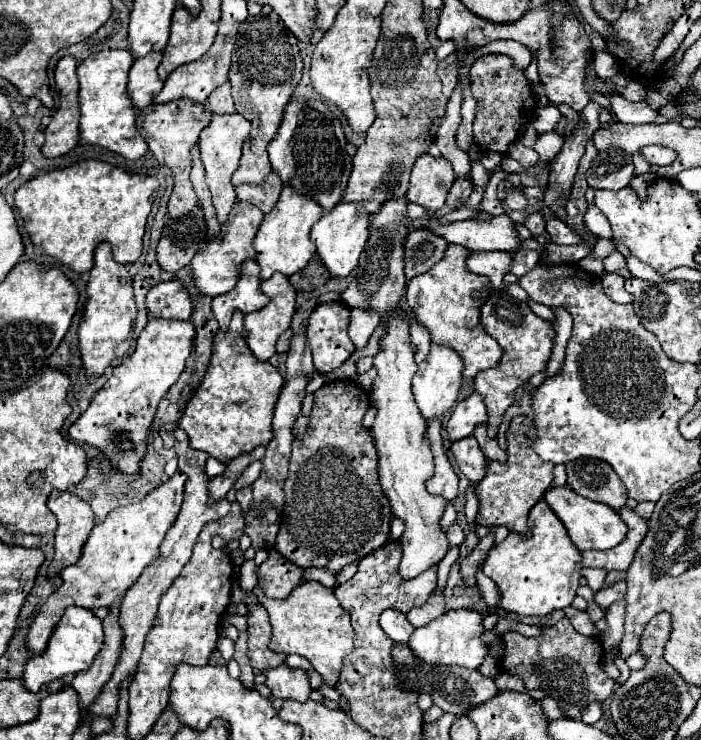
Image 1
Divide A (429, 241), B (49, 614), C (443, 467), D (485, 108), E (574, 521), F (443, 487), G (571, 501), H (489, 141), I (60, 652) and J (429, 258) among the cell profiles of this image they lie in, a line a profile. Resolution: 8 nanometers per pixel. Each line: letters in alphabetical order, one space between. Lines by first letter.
A J
B
C F
D H
E G
I

